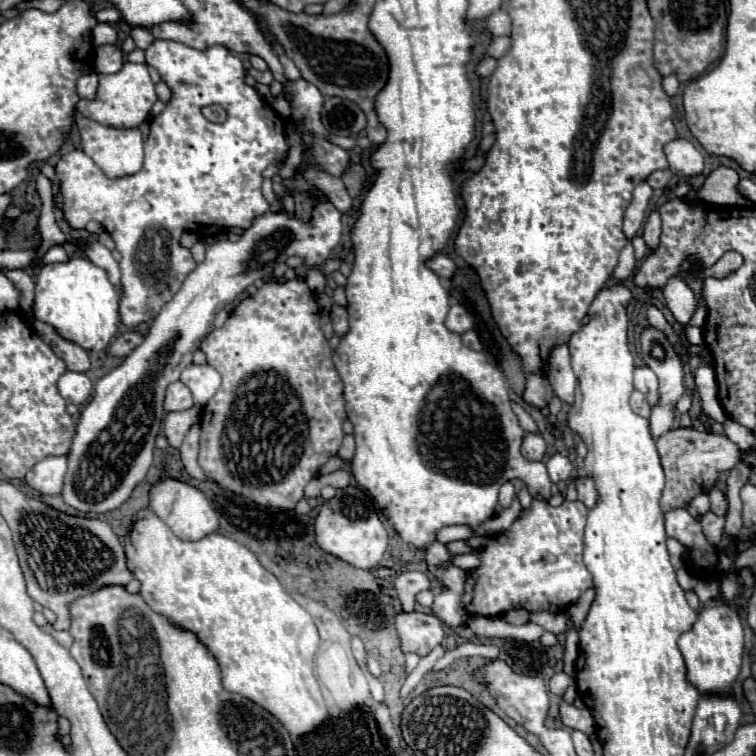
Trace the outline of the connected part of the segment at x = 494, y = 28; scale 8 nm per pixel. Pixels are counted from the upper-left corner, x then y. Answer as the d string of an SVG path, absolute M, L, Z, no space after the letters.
M496 10L488 20L486 20L486 28L488 32L496 38L496 36L508 36L510 28L512 28L512 20L504 10Z

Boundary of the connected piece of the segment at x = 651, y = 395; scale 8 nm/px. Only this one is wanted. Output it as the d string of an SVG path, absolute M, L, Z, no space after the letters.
M646 366L636 368L634 386L648 398L650 406L654 406L658 402L658 378L650 368L646 368Z

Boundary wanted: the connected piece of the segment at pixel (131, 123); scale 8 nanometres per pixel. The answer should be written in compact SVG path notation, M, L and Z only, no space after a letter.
M126 62L120 72L116 74L100 74L100 86L96 100L80 100L78 112L94 122L114 128L138 128L150 114L152 104L158 100L154 92L154 82L148 74L146 64L132 64Z

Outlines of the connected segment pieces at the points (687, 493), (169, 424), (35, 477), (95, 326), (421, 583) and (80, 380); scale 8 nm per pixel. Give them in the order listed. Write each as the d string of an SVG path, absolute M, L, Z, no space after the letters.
M676 428L662 434L656 440L656 448L660 452L664 474L666 474L666 488L660 502L664 512L686 508L694 496L710 492L720 480L722 472L726 474L740 460L738 446L730 442L726 436L704 432L704 430L694 430L694 428Z
M196 406L190 410L184 410L184 412L168 412L164 418L164 434L170 442L170 446L180 448L190 426L194 422L198 422L198 418L200 418L200 408L196 408Z
M68 454L64 456L46 456L36 462L26 474L26 484L36 488L42 494L58 494L62 492L62 482L66 474Z
M72 256L68 262L46 264L40 268L36 278L36 296L32 314L36 320L54 326L54 330L58 330L62 338L78 342L78 346L82 346L84 350L100 352L118 332L120 324L118 304L120 296L108 282L106 270L98 268L84 256Z
M402 572L396 576L394 580L394 586L396 586L396 592L398 592L398 598L402 602L402 608L404 610L412 610L412 604L414 604L414 596L422 590L430 590L430 580L422 574L422 572Z
M64 372L62 378L58 380L58 390L62 394L62 398L68 404L86 404L90 400L92 394L92 382L86 374L80 372Z

